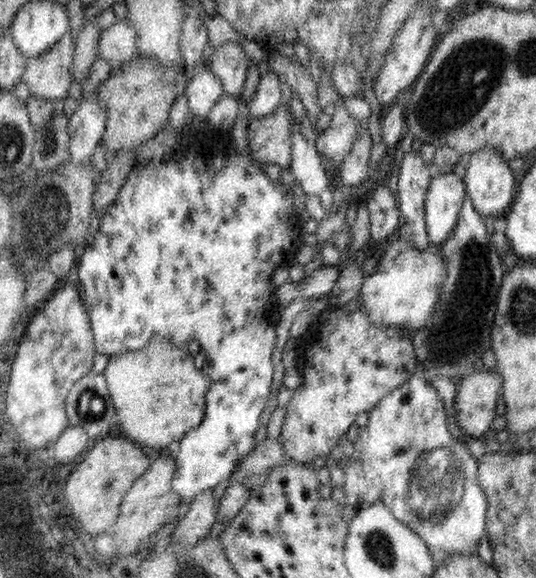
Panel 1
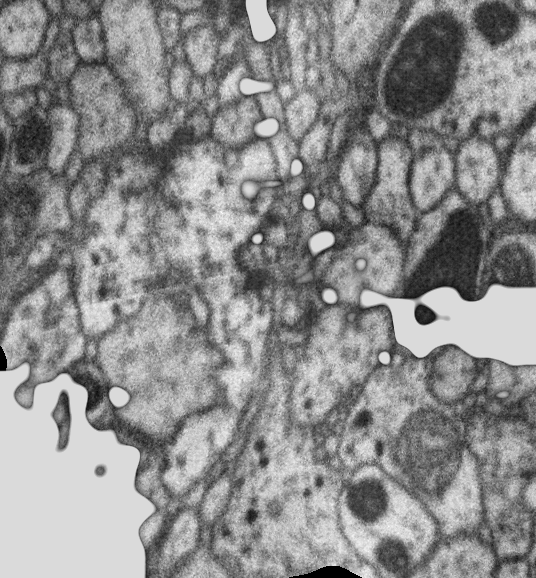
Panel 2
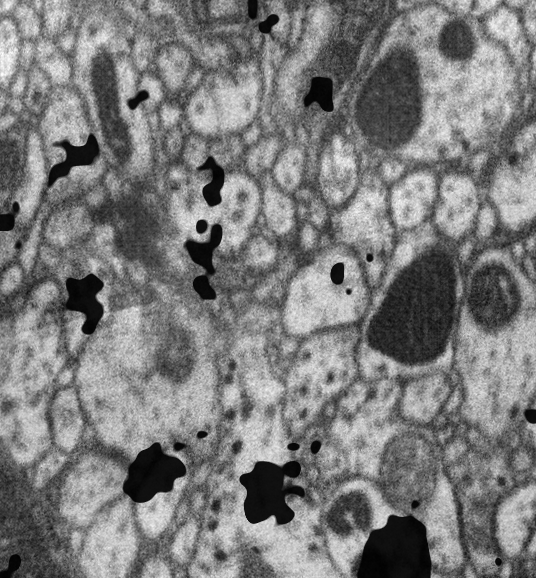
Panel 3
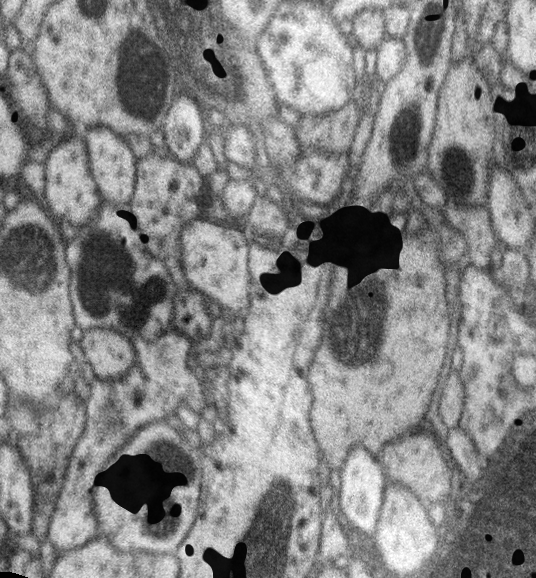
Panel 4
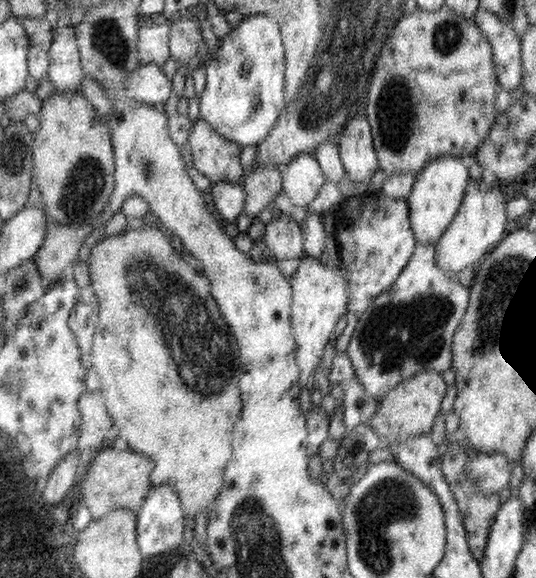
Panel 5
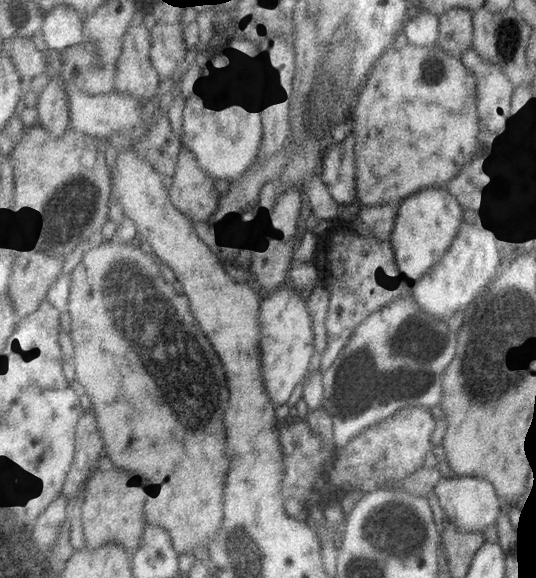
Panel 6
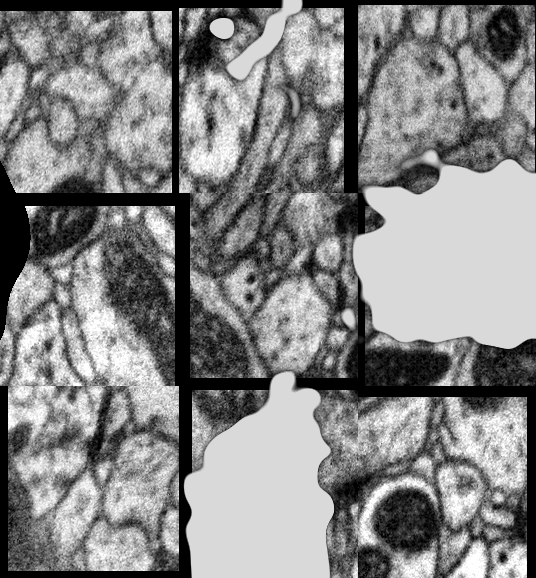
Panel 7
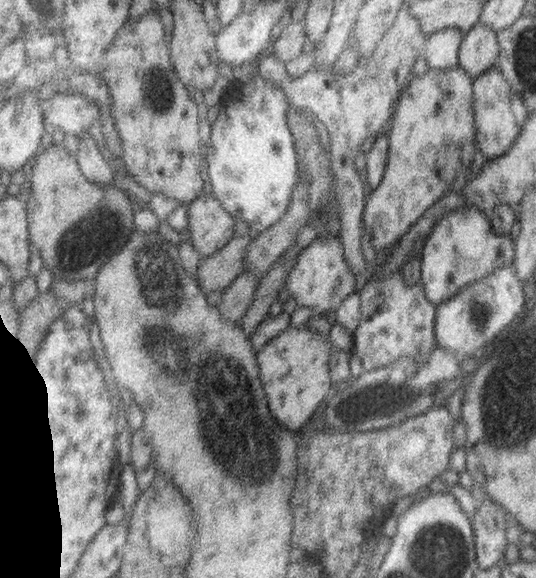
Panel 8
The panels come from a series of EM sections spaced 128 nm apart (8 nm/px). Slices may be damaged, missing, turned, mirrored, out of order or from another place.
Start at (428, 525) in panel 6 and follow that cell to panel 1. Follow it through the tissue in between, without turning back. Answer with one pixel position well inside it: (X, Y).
(393, 568)

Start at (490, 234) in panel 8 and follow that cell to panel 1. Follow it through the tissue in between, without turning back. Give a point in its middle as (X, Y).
(445, 201)

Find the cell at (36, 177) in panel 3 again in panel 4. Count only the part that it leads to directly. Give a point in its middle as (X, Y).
(510, 221)

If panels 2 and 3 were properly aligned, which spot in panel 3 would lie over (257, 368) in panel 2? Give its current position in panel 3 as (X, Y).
(237, 385)

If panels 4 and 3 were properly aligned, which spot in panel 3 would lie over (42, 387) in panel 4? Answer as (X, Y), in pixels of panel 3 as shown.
(481, 442)

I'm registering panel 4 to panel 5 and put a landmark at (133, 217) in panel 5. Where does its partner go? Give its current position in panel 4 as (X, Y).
(413, 211)

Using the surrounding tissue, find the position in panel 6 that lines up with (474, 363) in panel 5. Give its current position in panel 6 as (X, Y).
(471, 393)

